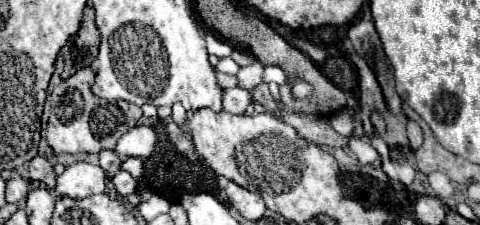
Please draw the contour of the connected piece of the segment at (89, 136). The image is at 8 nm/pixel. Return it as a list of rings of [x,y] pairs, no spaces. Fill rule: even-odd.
[[[87,67],[51,91],[47,143],[55,153],[99,153],[101,149],[113,149],[117,139],[143,117],[143,111],[137,105],[129,105],[127,101],[101,101],[101,97],[93,95],[93,79],[95,73]]]

